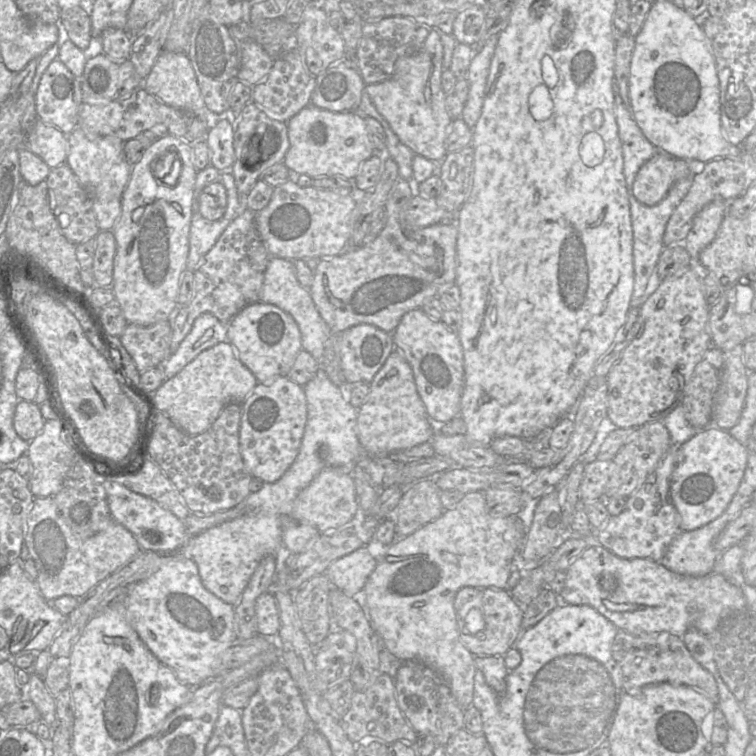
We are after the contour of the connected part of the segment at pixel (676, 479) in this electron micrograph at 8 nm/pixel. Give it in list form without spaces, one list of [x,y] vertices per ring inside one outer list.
[[[714,424],[679,445],[678,463],[670,483],[670,496],[679,514],[682,531],[695,530],[726,510],[744,476],[748,455],[746,445]]]

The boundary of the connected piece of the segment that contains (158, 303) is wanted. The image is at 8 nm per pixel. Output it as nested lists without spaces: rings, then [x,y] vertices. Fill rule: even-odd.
[[[175,136],[155,139],[142,158],[132,166],[130,179],[122,194],[121,214],[111,230],[116,242],[111,289],[115,303],[120,307],[128,324],[150,326],[160,321],[169,321],[171,326],[171,318],[179,307],[177,304],[179,283],[186,270],[189,253],[192,199],[197,171],[194,166],[192,144]],[[166,153],[175,153],[176,158],[181,161],[181,173],[174,186],[157,179],[151,171],[151,163]]]

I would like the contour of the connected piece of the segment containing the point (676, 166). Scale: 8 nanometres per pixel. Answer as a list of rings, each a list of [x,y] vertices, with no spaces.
[[[658,152],[643,164],[636,174],[633,194],[643,205],[654,206],[667,195],[675,182],[691,177],[694,170],[700,166]]]

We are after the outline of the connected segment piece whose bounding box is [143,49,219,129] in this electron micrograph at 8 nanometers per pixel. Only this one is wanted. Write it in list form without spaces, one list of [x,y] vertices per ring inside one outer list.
[[[163,49],[143,82],[143,88],[163,103],[201,119],[209,129],[215,125],[219,118],[206,107],[194,69],[186,53],[174,53]]]

